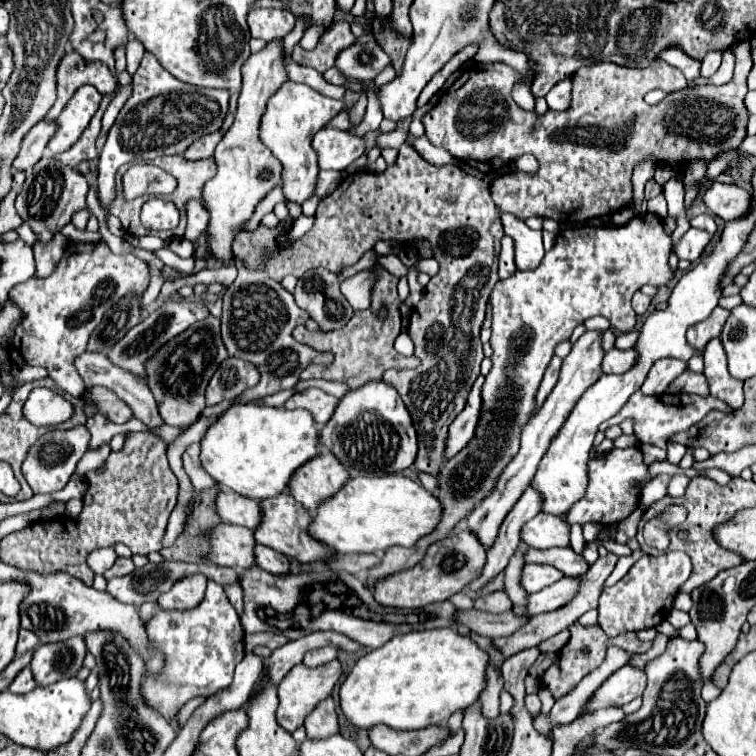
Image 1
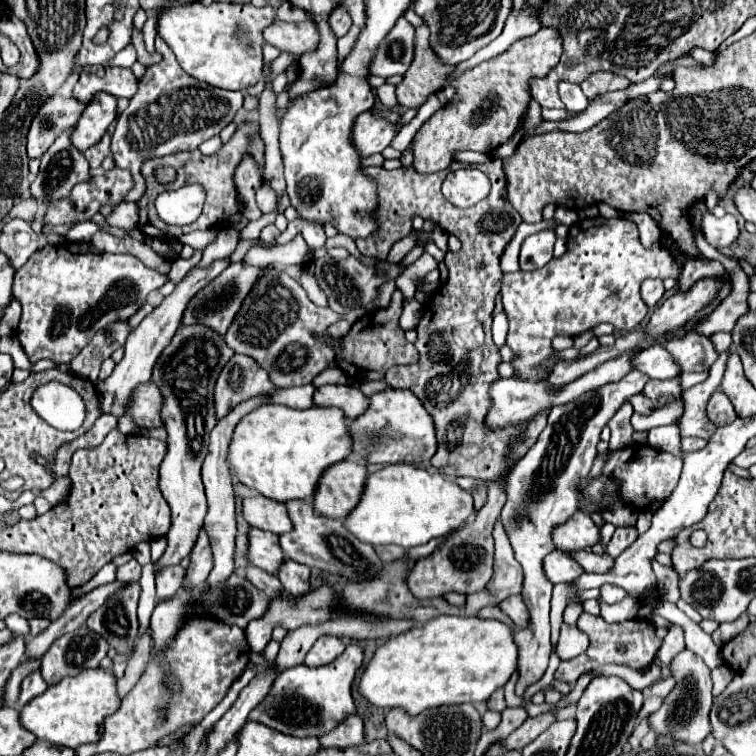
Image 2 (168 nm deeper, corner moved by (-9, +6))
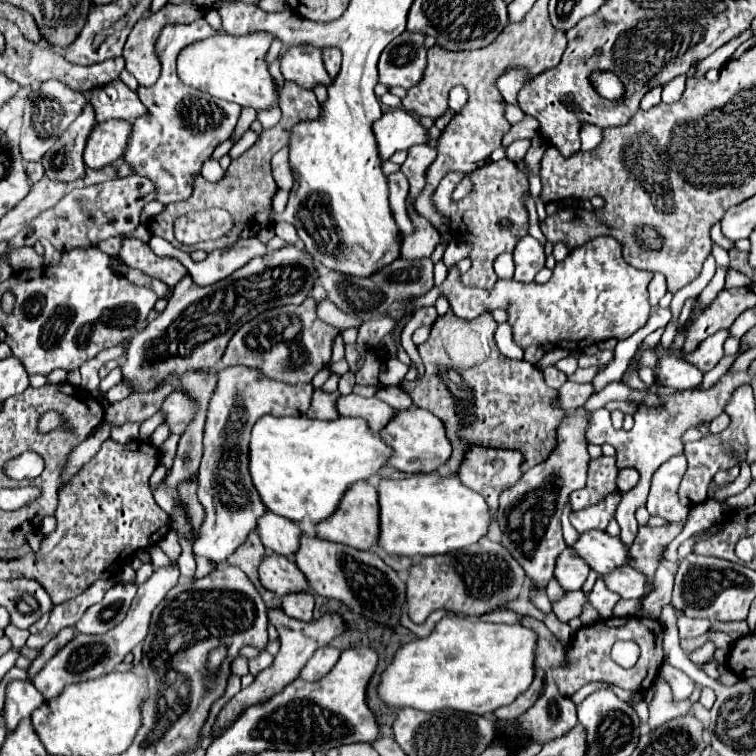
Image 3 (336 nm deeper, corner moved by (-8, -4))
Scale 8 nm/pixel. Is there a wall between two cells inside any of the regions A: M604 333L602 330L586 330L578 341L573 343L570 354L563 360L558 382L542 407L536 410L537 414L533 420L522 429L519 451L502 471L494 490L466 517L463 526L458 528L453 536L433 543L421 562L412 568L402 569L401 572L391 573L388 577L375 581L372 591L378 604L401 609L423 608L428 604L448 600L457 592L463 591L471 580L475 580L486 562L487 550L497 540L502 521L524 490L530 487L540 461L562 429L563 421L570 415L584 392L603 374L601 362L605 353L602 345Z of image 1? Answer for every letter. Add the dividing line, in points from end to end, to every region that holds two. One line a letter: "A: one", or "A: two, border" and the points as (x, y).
A: two, border (463, 526), (477, 539), (486, 551)

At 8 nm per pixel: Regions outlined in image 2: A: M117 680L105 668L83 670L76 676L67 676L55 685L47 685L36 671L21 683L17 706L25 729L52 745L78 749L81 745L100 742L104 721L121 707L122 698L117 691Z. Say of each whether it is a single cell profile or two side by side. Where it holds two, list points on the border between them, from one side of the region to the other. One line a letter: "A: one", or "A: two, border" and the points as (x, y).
A: two, border (48, 685), (41, 693), (19, 707)

